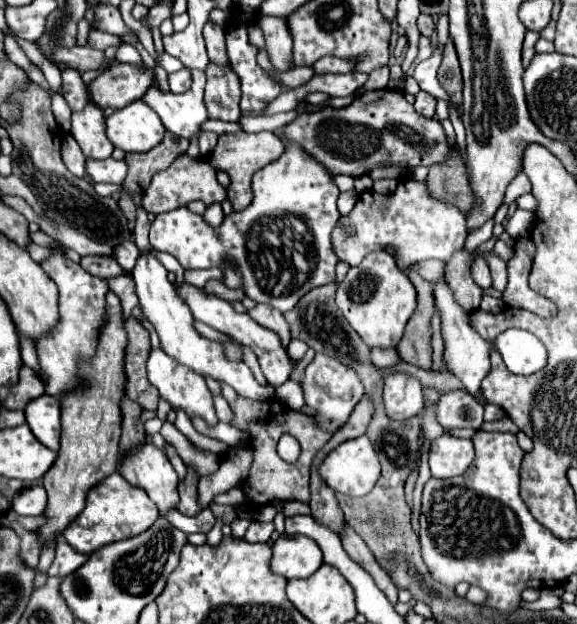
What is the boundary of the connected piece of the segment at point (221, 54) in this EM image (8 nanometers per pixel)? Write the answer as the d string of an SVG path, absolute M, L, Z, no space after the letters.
M209 21L203 29L203 37L205 37L205 45L207 45L211 63L219 63L219 67L227 67L229 59L225 51L225 29Z

